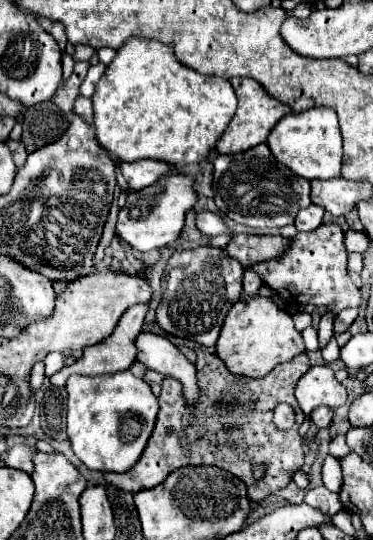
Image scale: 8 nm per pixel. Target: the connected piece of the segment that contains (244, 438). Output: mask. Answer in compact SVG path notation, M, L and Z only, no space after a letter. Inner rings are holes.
M196 351L198 361L198 379L202 383L202 405L198 405L198 413L190 417L186 407L182 405L182 395L176 381L162 381L162 395L158 421L154 425L154 433L150 437L150 445L146 445L146 453L142 453L142 461L128 473L104 473L104 479L130 493L138 493L144 489L152 489L160 485L172 471L186 465L214 465L226 469L248 485L250 501L262 503L268 495L282 491L292 473L304 465L302 437L298 435L298 427L304 421L304 413L298 409L294 401L294 385L298 379L310 369L308 355L302 353L288 363L276 365L266 377L260 381L246 381L246 377L230 377L222 359L216 353ZM278 403L288 403L296 411L296 425L288 431L278 431L272 423L272 411ZM202 423L206 423L206 431ZM264 465L264 479L254 479L252 467Z

